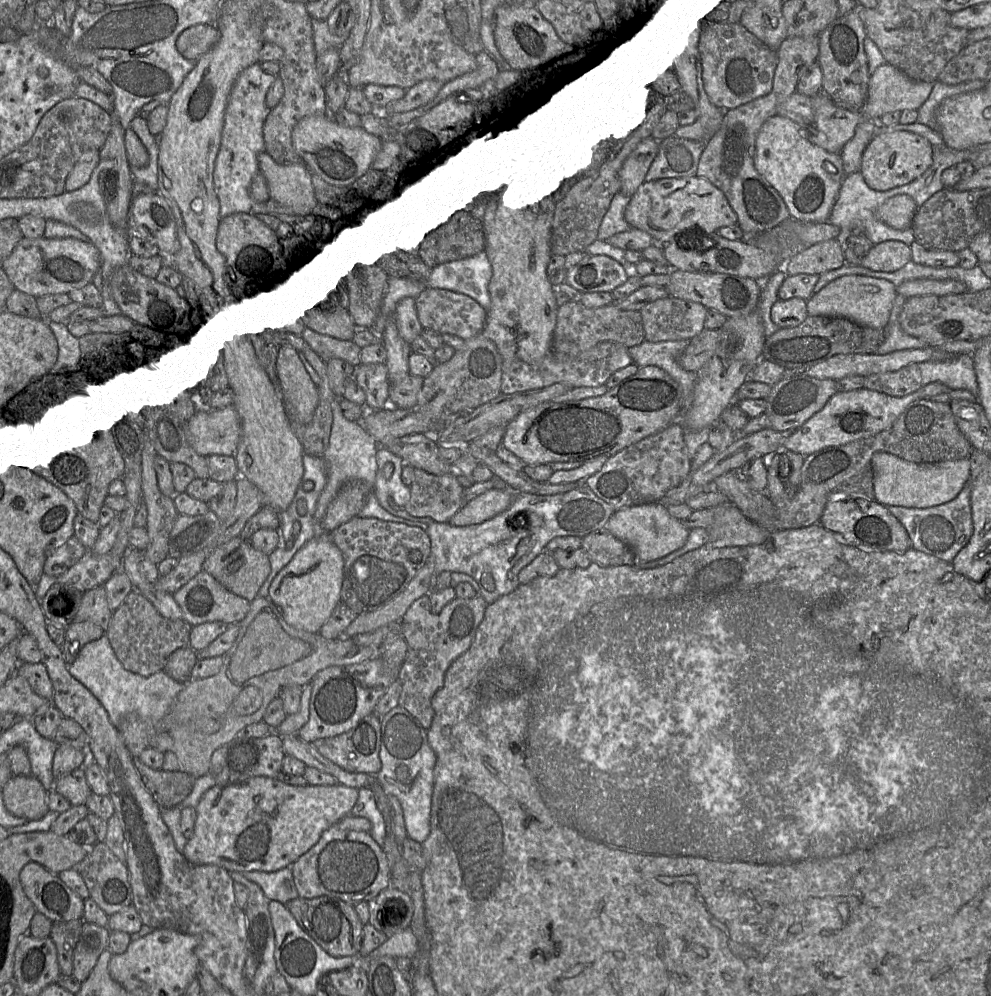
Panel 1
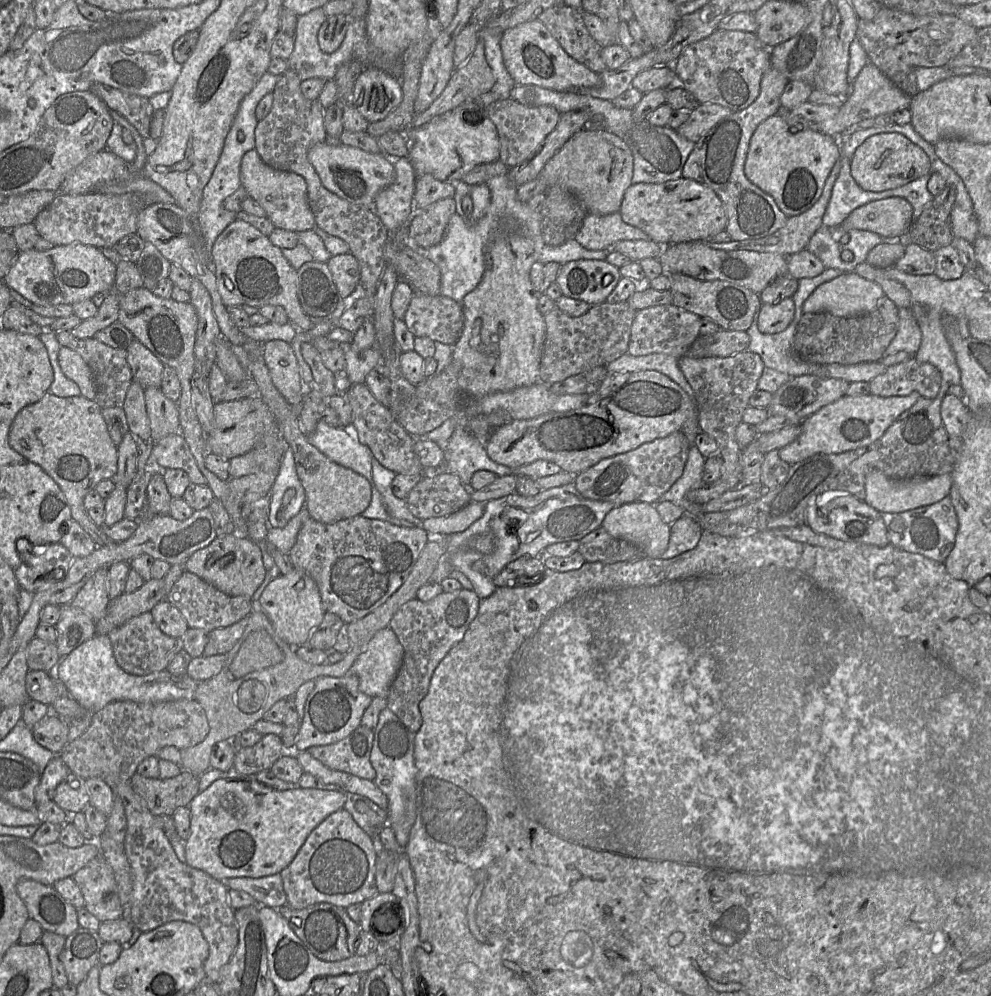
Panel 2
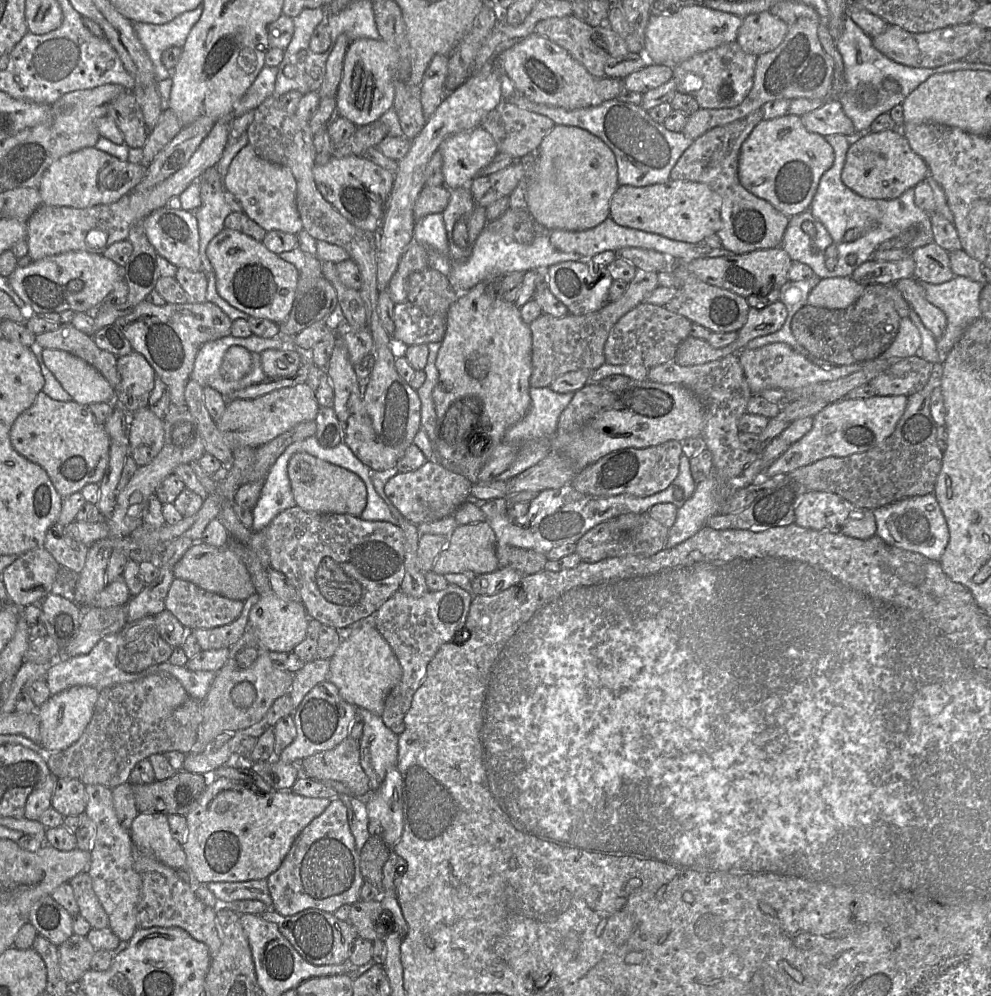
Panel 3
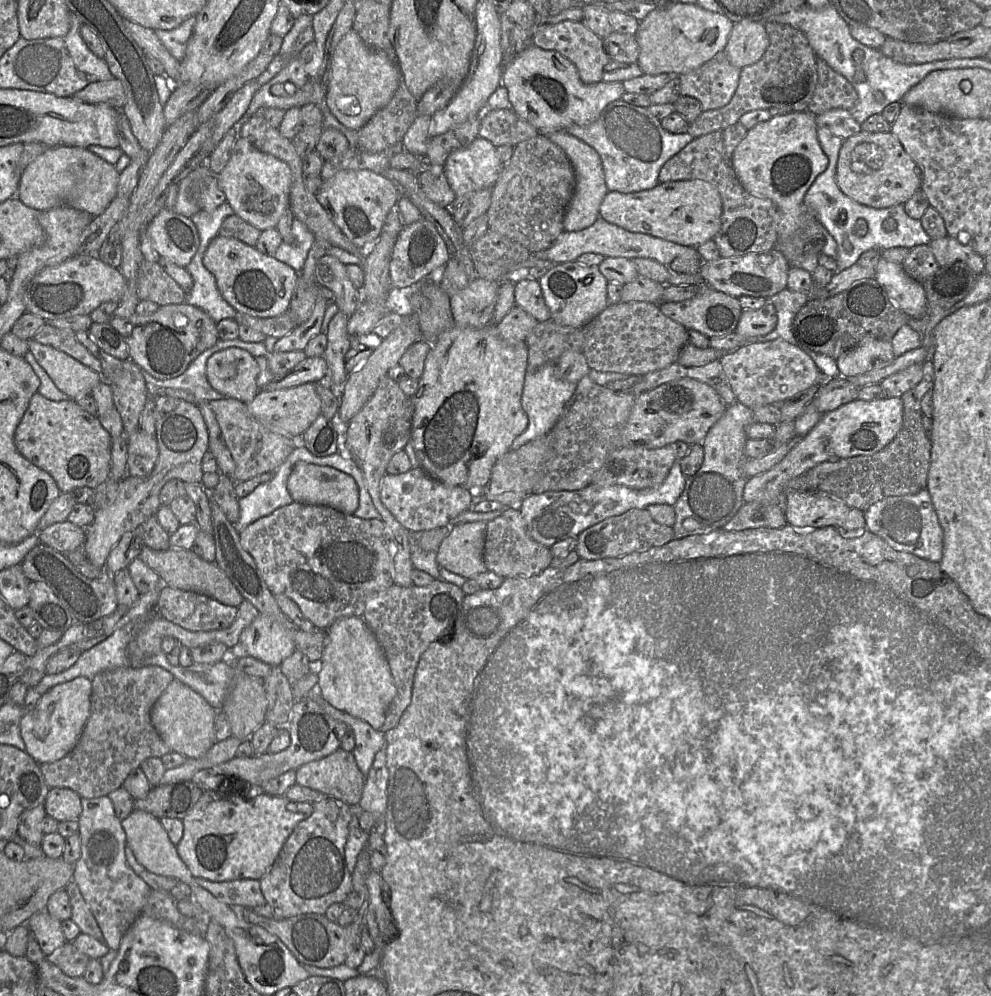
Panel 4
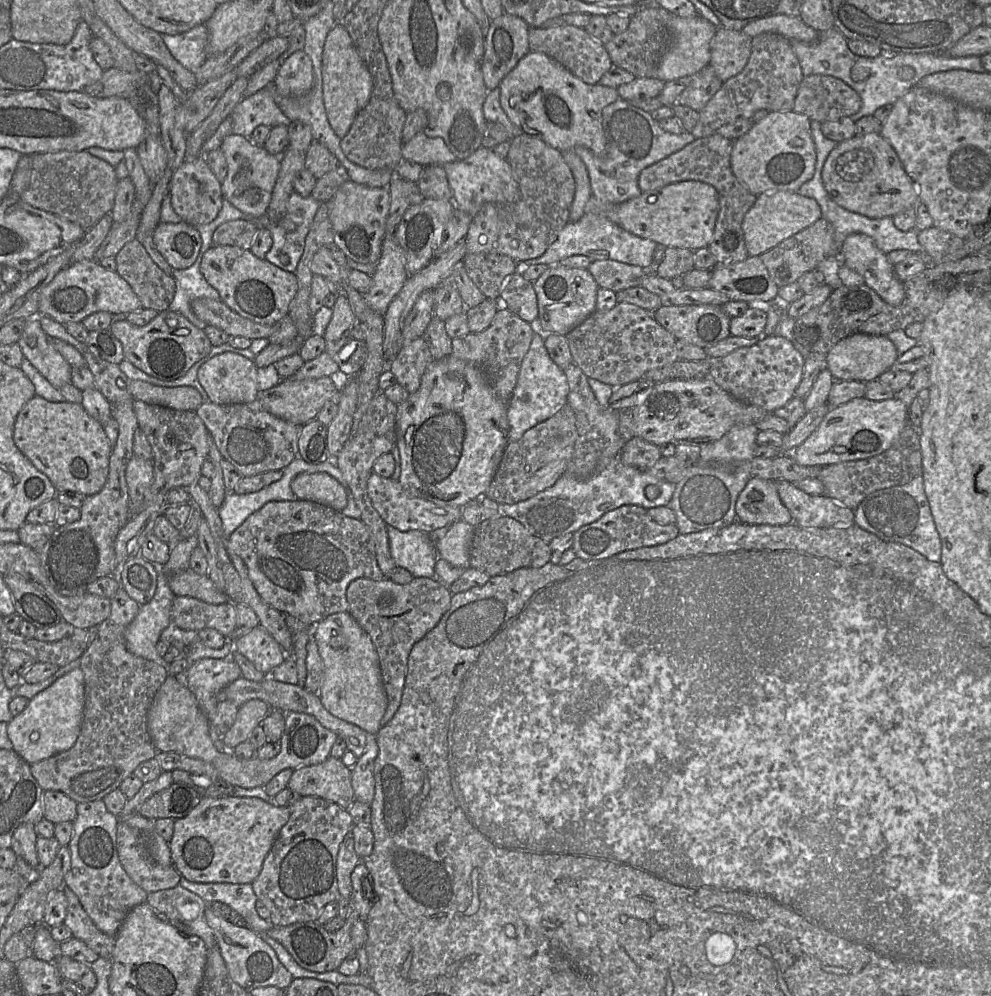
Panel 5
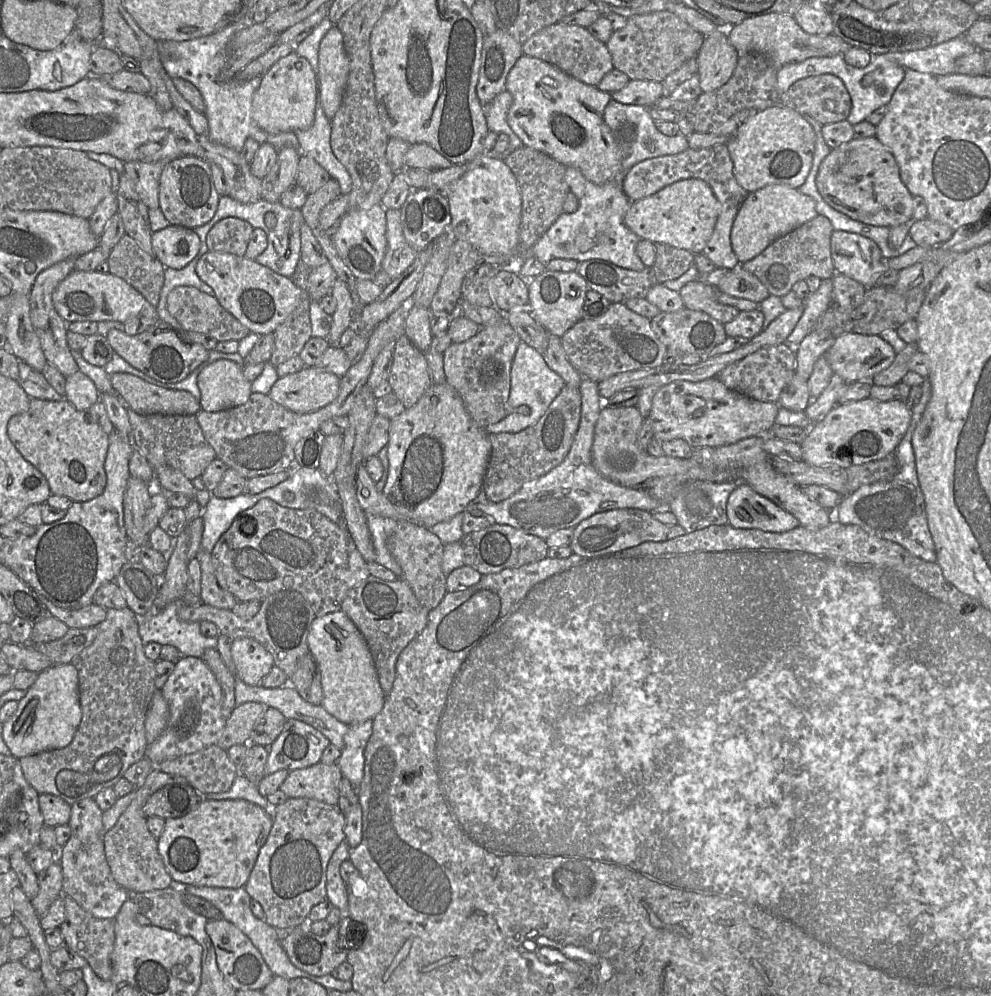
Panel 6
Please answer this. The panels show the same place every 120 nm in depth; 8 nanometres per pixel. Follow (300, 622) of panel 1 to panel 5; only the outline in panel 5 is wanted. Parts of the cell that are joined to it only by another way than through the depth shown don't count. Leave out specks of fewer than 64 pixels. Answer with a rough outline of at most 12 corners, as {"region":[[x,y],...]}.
{"region":[[260,625],[234,649],[266,675],[287,658]]}

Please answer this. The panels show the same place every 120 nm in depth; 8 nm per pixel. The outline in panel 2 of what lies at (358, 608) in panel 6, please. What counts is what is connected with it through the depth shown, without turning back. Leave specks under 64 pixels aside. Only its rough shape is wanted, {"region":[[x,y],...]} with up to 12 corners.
{"region":[[462,588],[407,601],[389,623],[402,665],[387,694],[411,731],[480,598]]}

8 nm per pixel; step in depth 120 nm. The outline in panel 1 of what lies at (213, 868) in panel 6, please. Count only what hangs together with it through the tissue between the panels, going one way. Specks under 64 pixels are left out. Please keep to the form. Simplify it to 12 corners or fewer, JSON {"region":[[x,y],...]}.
{"region":[[257,776],[196,806],[192,864],[291,866],[359,789]]}

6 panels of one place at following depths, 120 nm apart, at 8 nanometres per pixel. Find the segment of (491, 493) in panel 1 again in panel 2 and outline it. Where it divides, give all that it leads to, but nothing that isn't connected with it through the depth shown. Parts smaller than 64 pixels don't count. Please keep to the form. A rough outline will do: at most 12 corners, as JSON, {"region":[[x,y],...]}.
{"region":[[469,502],[460,510],[428,518],[428,535],[467,529],[484,513],[486,502]]}

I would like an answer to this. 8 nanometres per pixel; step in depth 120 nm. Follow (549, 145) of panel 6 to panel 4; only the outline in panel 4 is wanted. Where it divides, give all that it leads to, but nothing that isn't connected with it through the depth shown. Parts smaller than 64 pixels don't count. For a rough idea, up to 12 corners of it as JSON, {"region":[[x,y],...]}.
{"region":[[534,44],[504,68],[515,113],[545,136],[591,124],[625,93],[583,83]]}

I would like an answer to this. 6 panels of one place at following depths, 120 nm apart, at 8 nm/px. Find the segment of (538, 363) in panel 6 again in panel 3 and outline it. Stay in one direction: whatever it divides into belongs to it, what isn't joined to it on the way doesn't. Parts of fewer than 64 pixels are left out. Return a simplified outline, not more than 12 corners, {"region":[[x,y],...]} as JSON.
{"region":[[530,387],[531,407],[503,441],[520,446],[494,480],[508,481],[550,452],[575,392]]}

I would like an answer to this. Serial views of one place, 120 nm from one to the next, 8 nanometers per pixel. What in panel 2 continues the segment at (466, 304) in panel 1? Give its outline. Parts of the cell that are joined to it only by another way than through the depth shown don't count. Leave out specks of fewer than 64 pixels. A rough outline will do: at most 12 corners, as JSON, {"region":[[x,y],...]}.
{"region":[[415,294],[403,321],[416,338],[454,345],[461,302]]}

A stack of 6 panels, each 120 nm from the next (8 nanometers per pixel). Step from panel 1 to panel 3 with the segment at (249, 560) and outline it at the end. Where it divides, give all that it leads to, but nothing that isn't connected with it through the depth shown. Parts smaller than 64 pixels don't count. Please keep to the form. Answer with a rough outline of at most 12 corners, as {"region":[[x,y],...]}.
{"region":[[196,542],[175,579],[231,600],[255,593],[239,556]]}

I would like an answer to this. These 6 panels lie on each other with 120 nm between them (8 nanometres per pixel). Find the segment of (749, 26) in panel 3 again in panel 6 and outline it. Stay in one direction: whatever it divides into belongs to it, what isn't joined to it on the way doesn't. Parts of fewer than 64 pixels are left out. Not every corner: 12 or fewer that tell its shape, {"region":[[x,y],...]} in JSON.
{"region":[[725,29],[696,55],[703,93],[724,85],[739,54]]}

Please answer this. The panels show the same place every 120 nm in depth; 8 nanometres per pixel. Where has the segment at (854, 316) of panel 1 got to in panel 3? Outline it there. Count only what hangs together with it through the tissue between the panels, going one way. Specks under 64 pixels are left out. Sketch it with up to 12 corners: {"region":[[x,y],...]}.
{"region":[[851,277],[821,279],[807,305],[844,309],[862,294]]}

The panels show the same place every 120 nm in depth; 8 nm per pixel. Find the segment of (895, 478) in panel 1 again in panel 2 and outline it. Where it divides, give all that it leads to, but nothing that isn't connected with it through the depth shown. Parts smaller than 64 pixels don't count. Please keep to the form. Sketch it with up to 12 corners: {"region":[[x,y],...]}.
{"region":[[951,474],[866,477],[865,502],[900,513],[949,496]]}

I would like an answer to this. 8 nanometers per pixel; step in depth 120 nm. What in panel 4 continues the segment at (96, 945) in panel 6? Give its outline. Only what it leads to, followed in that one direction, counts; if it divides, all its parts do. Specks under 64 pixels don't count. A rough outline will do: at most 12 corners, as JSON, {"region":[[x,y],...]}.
{"region":[[77,883],[65,889],[70,919],[81,933],[104,942],[103,933]]}

